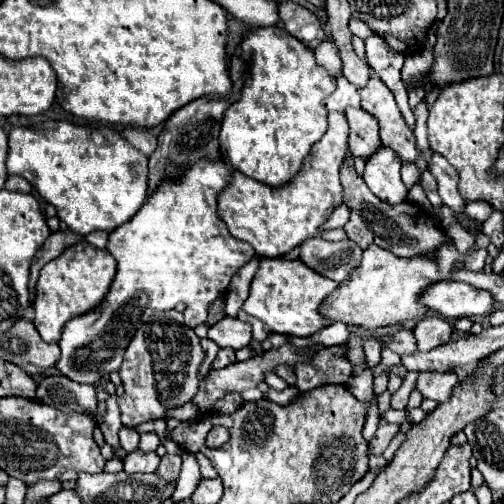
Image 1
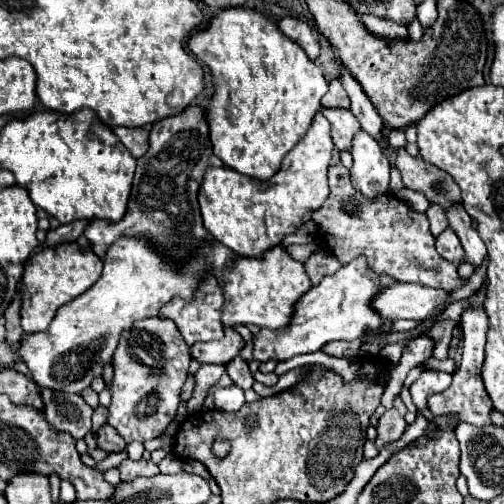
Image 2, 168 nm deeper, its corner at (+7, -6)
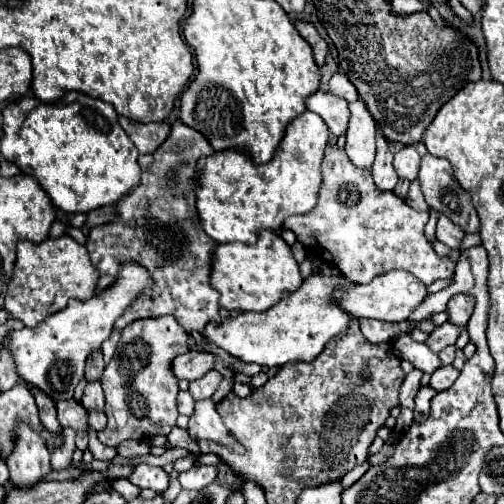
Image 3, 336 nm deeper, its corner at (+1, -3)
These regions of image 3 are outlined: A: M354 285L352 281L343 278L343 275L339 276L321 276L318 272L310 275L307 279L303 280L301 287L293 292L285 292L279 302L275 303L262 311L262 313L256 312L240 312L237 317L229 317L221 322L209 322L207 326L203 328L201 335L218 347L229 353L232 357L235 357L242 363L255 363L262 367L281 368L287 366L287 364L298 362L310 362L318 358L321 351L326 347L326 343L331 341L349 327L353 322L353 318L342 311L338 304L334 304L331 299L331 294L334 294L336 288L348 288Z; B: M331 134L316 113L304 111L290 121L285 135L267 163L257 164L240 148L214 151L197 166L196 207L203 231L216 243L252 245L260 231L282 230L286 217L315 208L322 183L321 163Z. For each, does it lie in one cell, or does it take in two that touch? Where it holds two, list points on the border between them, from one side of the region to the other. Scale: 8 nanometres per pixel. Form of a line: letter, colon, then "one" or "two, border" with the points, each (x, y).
A: one
B: one

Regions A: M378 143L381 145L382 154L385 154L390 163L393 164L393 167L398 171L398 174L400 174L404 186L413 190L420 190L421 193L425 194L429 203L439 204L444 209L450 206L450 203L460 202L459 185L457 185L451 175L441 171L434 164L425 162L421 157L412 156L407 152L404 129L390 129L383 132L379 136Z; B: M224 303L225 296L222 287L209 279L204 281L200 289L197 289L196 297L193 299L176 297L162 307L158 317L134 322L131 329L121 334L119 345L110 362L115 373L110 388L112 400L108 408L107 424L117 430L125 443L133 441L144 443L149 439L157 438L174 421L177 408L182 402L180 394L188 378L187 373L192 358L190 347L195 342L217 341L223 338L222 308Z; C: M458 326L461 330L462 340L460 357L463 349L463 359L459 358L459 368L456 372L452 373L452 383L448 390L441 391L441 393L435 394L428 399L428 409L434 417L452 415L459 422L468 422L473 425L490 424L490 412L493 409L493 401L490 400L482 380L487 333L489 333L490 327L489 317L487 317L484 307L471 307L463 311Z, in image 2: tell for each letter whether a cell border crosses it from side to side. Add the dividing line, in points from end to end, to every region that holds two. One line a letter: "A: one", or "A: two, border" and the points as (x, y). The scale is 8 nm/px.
A: two, border (387, 131), (386, 137), (393, 147), (405, 147)
B: two, border (158, 317), (169, 318), (176, 325), (184, 341), (190, 346)
C: one

